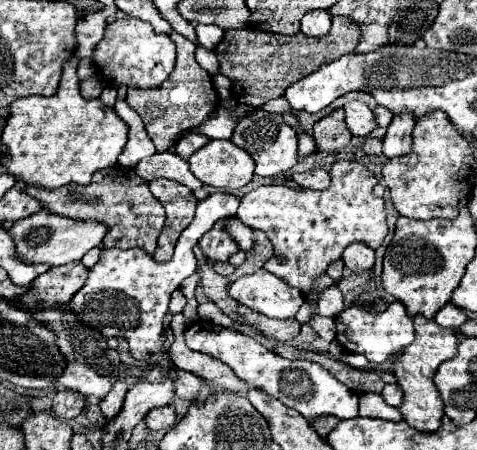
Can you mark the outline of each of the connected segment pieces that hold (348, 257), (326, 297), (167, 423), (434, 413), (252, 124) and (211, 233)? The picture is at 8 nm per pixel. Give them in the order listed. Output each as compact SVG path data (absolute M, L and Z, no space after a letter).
M352 242L344 250L342 260L344 260L348 270L364 272L364 270L370 270L372 264L374 264L374 250L370 246L366 246L364 242Z
M336 286L326 288L318 300L318 314L336 318L342 310L344 310L344 294Z
M170 404L170 406L162 406L162 408L154 408L148 412L146 416L146 424L150 430L160 430L160 428L170 428L174 426L178 420L178 414L176 414L176 408Z
M422 320L422 324L416 324L414 342L408 344L404 350L400 350L392 372L404 392L404 398L398 410L412 428L422 430L422 432L434 432L440 426L444 410L442 410L440 394L432 380L434 380L434 372L438 370L438 366L446 362L448 358L456 356L456 348L458 348L458 338L450 328L444 328L436 324L434 320Z
M258 110L250 116L240 118L232 142L246 150L254 162L256 162L256 174L258 176L276 176L280 172L290 170L296 164L296 148L298 148L298 134L292 126L288 126L280 114L268 114L264 110Z
M218 220L214 224L214 228L208 230L200 238L200 248L202 248L204 256L214 262L228 262L228 258L234 252L238 252L238 246L234 244L234 240L230 240L230 236L222 224L224 224L224 220Z

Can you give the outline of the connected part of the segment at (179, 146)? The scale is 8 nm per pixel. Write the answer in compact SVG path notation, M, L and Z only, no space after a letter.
M182 134L178 140L176 140L176 144L174 144L174 154L178 154L180 158L184 158L184 160L188 160L188 156L192 154L192 152L196 152L196 150L200 150L204 144L208 142L208 138L206 136L202 136L202 134Z

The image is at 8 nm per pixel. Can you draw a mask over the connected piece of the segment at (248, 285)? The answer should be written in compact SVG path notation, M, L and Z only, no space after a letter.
M264 268L242 276L228 286L228 296L270 318L294 318L304 294Z

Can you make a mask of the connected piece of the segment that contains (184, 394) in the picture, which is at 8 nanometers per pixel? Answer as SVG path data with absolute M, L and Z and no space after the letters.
M176 370L176 378L174 378L174 392L180 396L180 398L186 398L186 400L194 400L200 392L200 386L202 386L202 380L190 372L184 372L184 370Z

